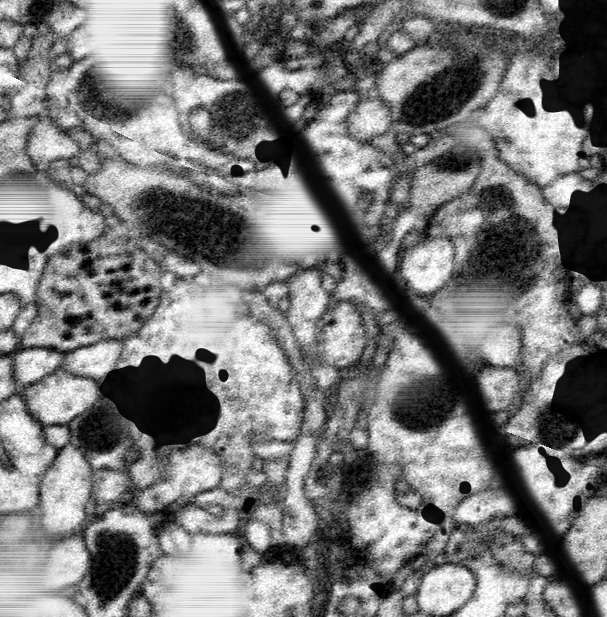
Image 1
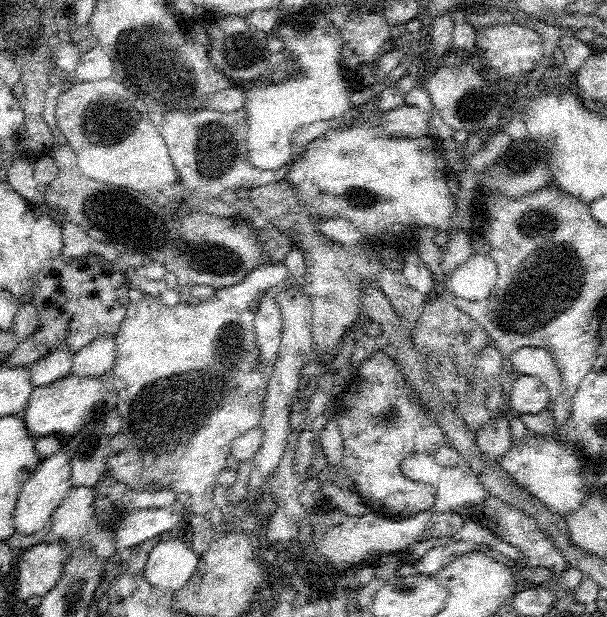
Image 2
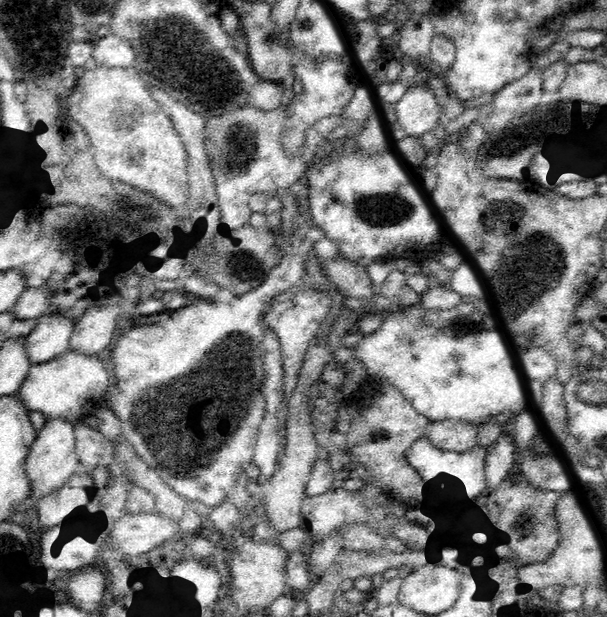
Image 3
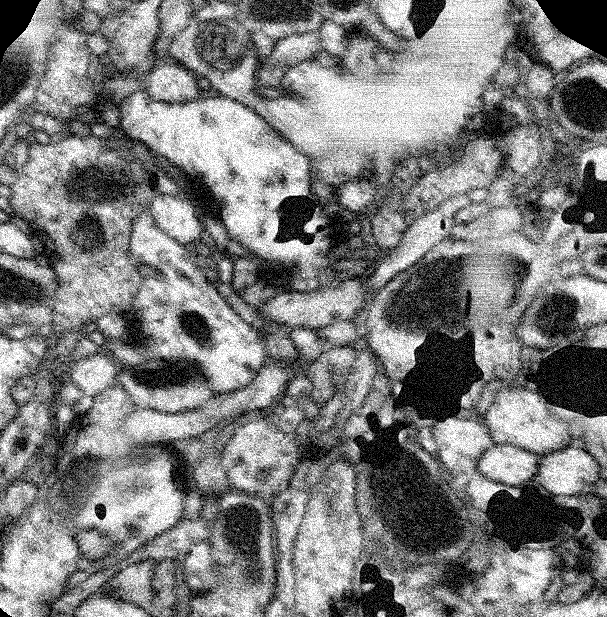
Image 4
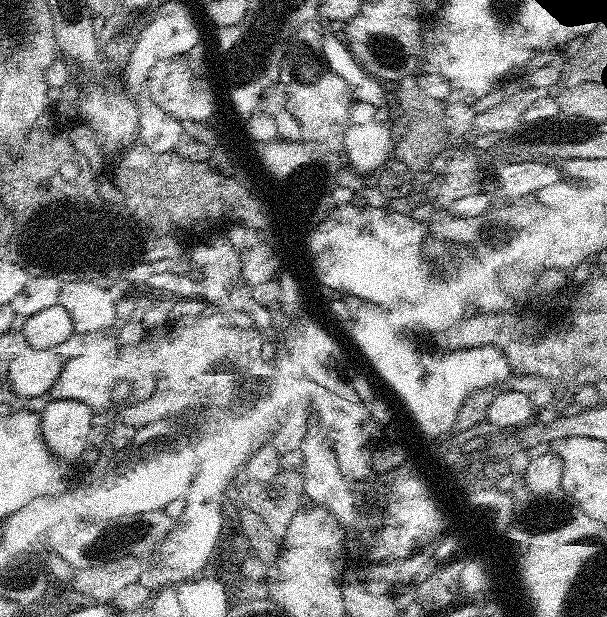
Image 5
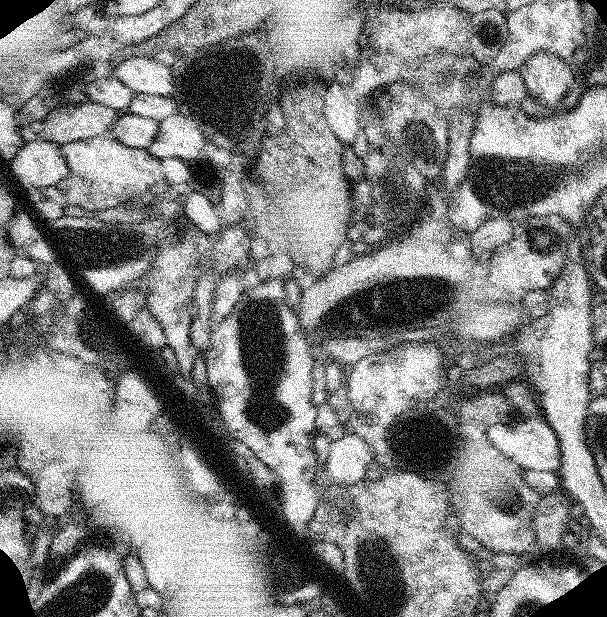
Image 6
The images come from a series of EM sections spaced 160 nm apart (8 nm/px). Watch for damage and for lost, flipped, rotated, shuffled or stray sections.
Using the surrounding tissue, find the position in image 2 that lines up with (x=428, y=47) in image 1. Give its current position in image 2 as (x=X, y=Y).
(x=471, y=43)

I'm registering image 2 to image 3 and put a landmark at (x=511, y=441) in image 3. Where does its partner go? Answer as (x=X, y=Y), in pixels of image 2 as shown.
(x=494, y=452)

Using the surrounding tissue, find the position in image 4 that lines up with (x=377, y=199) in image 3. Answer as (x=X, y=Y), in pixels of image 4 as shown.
(x=198, y=354)

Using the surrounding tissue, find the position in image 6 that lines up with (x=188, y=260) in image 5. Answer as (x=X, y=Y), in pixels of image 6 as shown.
(x=259, y=196)

